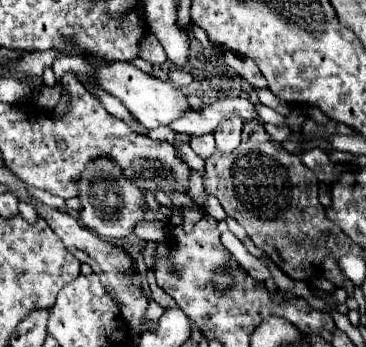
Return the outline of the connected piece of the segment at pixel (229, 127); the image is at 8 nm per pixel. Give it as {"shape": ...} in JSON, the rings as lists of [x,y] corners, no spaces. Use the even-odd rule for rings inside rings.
{"shape":[[[231,117],[225,119],[217,131],[215,131],[215,141],[217,141],[217,149],[221,153],[231,153],[239,141],[241,141],[241,129],[243,129],[243,121],[239,117]]]}

